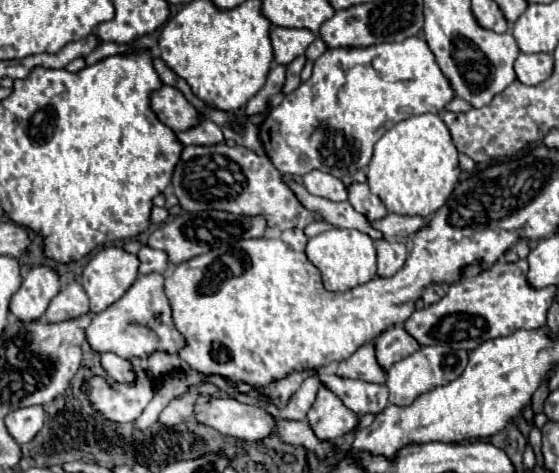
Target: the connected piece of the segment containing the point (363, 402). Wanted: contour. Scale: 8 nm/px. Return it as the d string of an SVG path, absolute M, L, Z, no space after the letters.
M319 375L321 383L331 389L343 403L349 407L357 417L363 417L367 413L381 413L385 405L389 403L389 391L387 385L383 383L367 383L367 381L357 381L357 379L343 379L337 375Z

